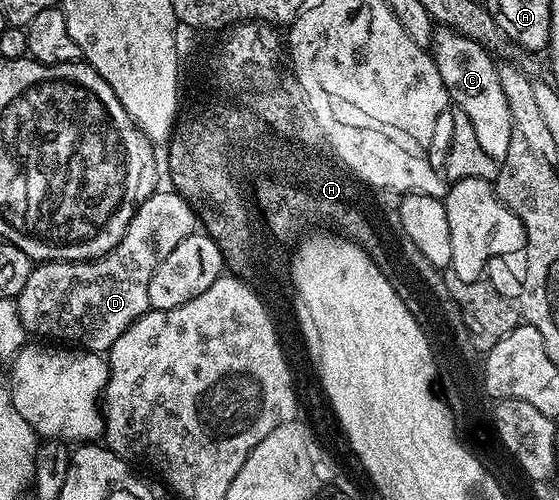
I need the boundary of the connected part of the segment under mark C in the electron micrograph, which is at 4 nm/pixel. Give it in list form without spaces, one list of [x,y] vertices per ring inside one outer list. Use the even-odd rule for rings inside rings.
[[[445,26],[434,33],[432,55],[451,101],[468,114],[483,149],[493,160],[501,162],[508,154],[508,142],[512,138],[512,114],[508,110],[508,98],[504,98],[504,89],[500,87],[494,56],[484,45]]]

